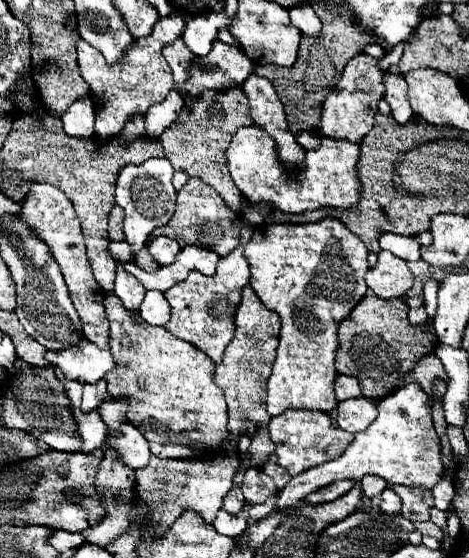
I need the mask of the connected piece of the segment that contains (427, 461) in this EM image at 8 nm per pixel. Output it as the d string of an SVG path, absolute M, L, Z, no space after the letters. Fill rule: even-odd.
M410 383L396 393L384 397L378 403L376 421L362 433L354 437L348 449L328 463L312 467L302 475L290 479L290 483L278 493L278 501L274 511L284 511L296 507L304 501L312 491L326 487L328 483L350 479L360 481L364 475L378 475L386 479L390 485L406 485L406 487L426 487L432 489L442 479L442 463L440 463L440 437L432 425L432 411L428 405L428 395L420 391L416 383Z

